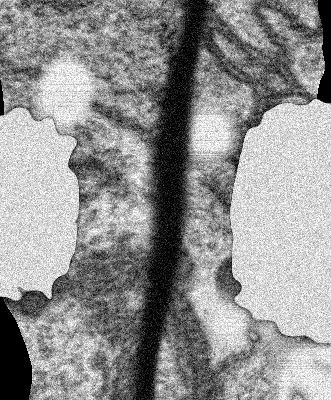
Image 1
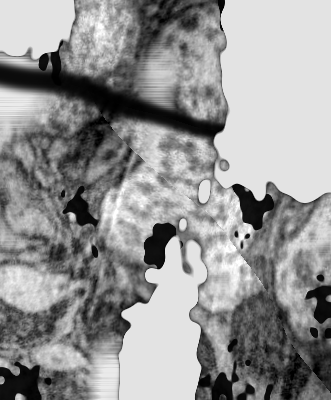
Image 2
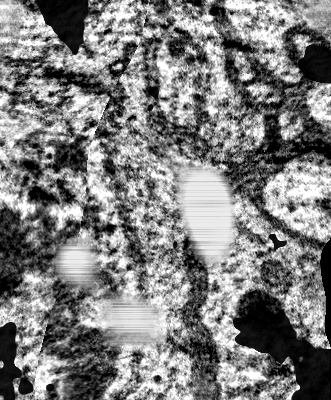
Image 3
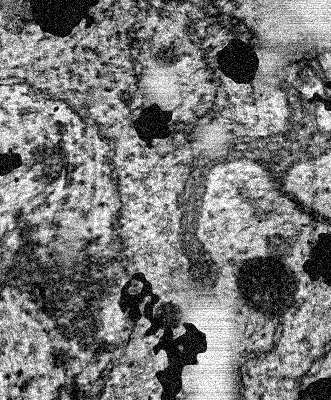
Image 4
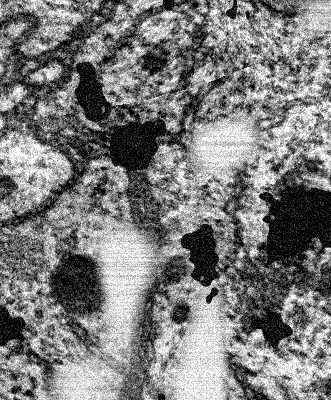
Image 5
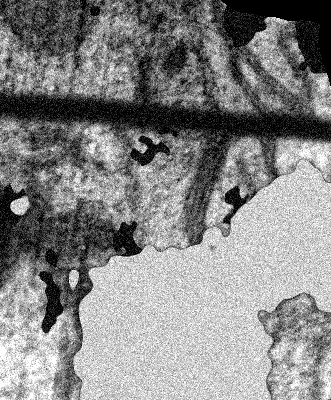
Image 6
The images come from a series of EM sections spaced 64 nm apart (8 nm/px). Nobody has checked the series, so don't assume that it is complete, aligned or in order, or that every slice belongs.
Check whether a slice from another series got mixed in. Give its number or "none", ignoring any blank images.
2

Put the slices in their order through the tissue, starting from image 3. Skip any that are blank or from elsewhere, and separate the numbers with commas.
3, 6, 1, 4, 5

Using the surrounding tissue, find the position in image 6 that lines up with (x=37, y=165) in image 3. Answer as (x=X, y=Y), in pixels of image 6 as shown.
(x=38, y=160)

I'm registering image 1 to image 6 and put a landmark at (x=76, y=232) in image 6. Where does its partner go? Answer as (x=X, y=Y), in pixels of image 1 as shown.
(x=115, y=267)

